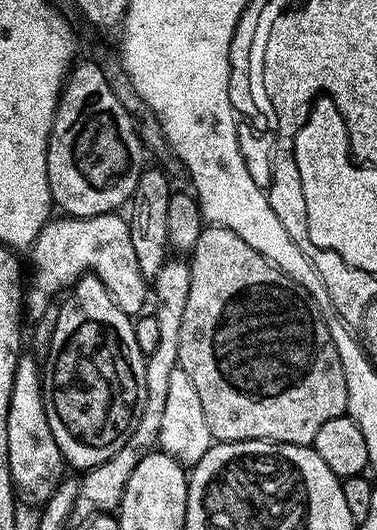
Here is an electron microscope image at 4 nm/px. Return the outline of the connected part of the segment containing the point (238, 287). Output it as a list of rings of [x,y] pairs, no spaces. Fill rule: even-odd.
[[[214,226],[204,227],[196,246],[189,253],[191,277],[189,278],[189,302],[185,302],[185,318],[181,318],[181,342],[179,343],[179,367],[189,374],[197,395],[201,397],[201,406],[205,409],[205,422],[209,422],[212,437],[219,442],[232,440],[272,440],[274,444],[306,444],[314,445],[317,430],[321,430],[329,418],[337,418],[347,411],[347,387],[345,386],[345,370],[341,366],[341,358],[337,354],[337,346],[333,338],[329,338],[329,326],[325,326],[319,306],[300,284],[293,282],[276,264],[265,259],[245,238],[237,238],[237,234],[228,228]]]

